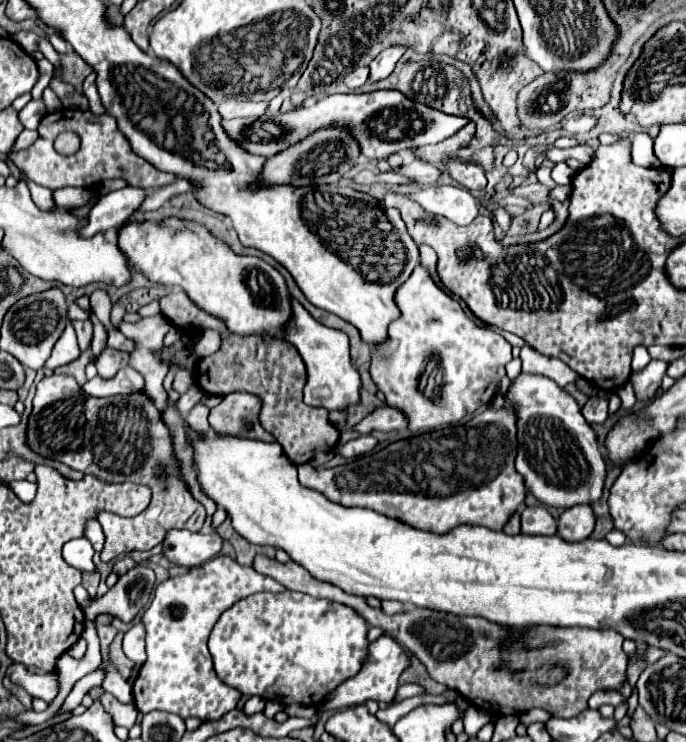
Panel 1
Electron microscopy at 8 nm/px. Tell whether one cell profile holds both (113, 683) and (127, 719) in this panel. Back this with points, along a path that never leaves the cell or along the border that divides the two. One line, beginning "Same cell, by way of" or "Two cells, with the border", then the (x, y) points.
Two cells, with the border (102, 686), (105, 692), (114, 695), (121, 703), (133, 702)

